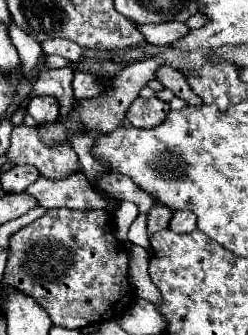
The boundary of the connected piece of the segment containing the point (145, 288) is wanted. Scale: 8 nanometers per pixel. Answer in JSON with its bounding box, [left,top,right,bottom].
[130,245,162,305]

